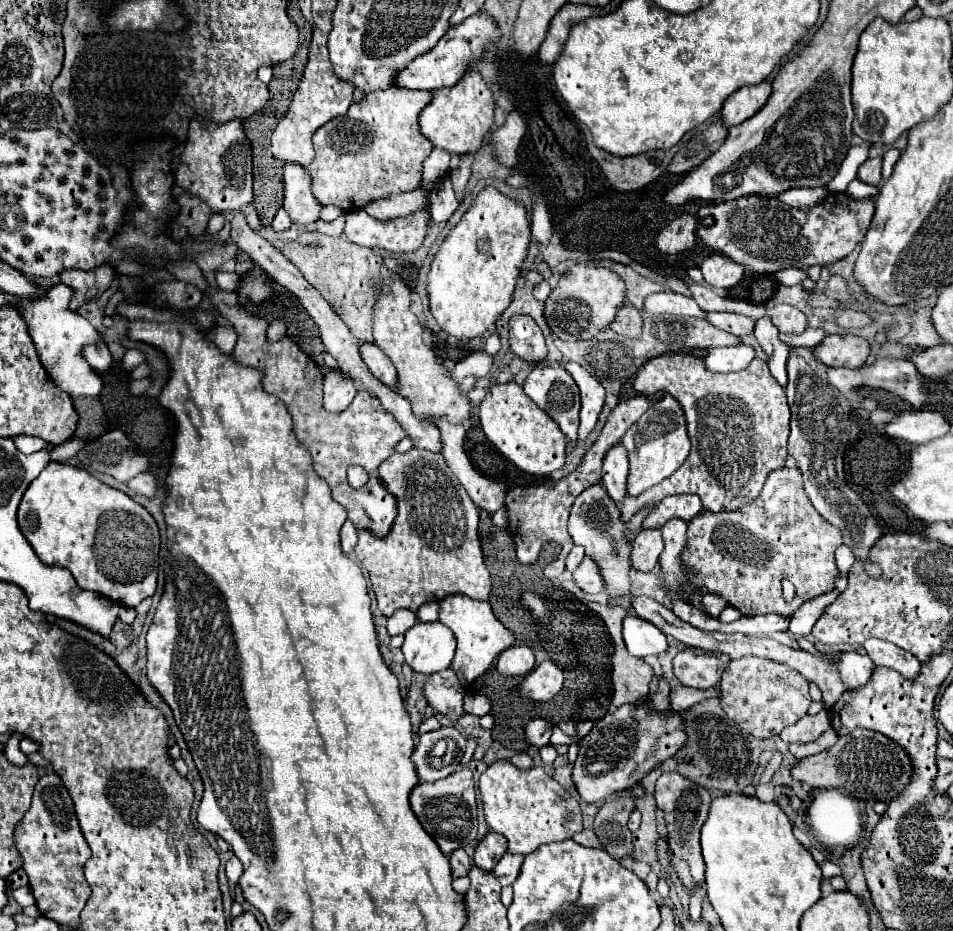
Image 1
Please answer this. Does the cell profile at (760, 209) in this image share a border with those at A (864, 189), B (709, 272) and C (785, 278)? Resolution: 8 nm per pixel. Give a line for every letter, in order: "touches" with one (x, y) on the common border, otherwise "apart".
A: touches (858, 198)
B: touches (731, 259)
C: touches (786, 268)

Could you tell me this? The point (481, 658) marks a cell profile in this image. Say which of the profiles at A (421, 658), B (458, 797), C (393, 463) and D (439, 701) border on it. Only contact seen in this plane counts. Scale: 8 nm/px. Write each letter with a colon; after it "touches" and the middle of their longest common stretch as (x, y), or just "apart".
A: touches (454, 639)
B: apart
C: touches (464, 595)
D: touches (457, 678)

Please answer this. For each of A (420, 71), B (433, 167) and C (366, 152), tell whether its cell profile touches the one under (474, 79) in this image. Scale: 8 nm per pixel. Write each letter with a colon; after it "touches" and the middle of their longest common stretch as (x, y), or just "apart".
A: touches (455, 83)
B: touches (443, 149)
C: touches (418, 122)

